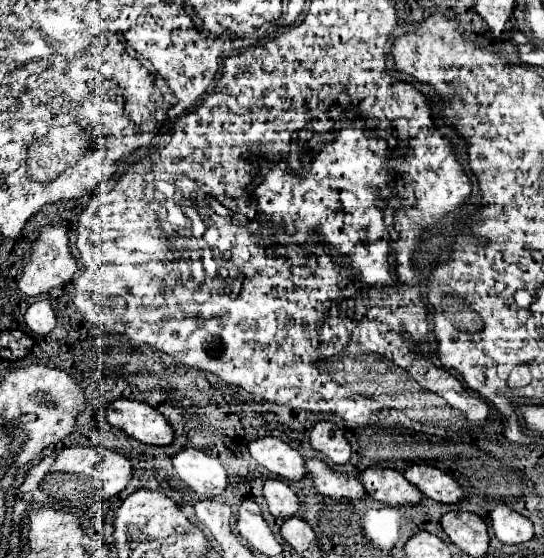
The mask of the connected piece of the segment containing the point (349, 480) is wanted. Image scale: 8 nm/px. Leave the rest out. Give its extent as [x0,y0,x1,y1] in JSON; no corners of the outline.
[306,460,366,500]

